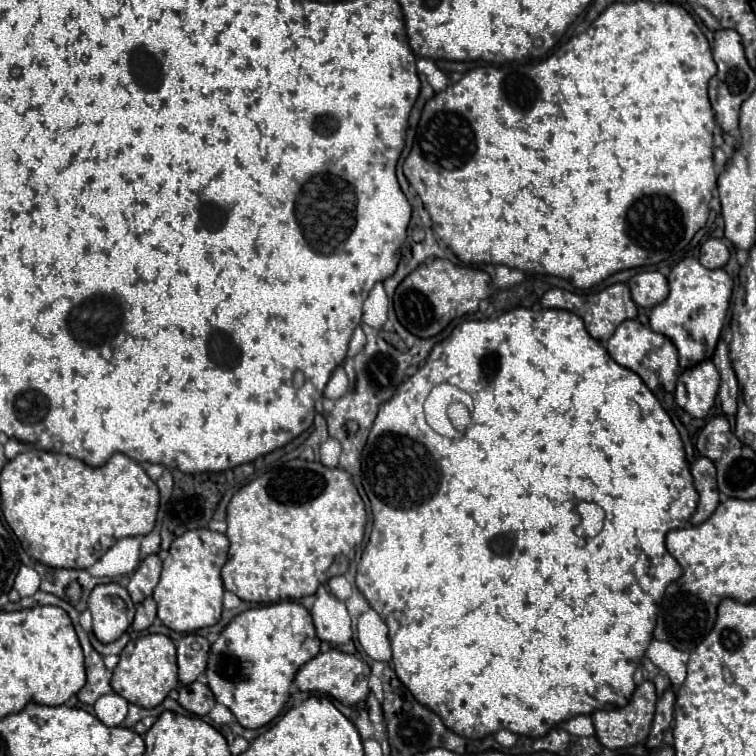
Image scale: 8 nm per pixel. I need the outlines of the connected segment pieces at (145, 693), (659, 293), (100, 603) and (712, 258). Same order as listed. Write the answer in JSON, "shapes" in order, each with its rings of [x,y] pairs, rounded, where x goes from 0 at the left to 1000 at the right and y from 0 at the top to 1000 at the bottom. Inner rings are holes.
{"shapes":[[[[196,839],[180,847],[172,847],[159,865],[159,876],[151,884],[148,913],[167,923],[169,929],[185,937],[209,934],[228,910],[235,905],[235,881],[233,881],[233,854],[217,839]]],[[[868,357],[844,360],[831,370],[836,397],[849,407],[862,407],[884,392],[884,370]]],[[[153,770],[130,772],[119,791],[116,791],[116,807],[122,810],[122,836],[124,841],[143,852],[156,847],[167,831],[177,820],[180,802],[172,794],[167,778],[161,778]]],[[[939,315],[926,328],[926,349],[934,354],[955,354],[966,341],[960,323],[950,315]]]]}

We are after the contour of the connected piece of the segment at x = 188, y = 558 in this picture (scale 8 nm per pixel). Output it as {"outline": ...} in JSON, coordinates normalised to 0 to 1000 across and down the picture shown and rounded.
{"outline":[[[275,698],[251,701],[233,712],[225,722],[225,733],[217,741],[214,762],[204,778],[204,794],[209,799],[209,817],[217,828],[233,836],[257,836],[283,828],[294,812],[294,765],[291,751],[302,738],[302,712]]]}

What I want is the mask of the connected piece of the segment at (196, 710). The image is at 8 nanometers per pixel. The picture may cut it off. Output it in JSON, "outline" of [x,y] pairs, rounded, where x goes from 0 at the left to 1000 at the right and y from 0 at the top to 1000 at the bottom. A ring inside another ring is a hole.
{"outline":[[[254,902],[249,907],[241,907],[235,929],[241,937],[259,947],[272,947],[286,931],[280,913],[270,902]]]}

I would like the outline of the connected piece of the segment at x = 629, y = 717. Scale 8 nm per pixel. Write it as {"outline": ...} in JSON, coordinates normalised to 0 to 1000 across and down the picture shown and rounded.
{"outline":[[[849,902],[833,929],[825,937],[815,937],[815,939],[788,939],[783,944],[783,955],[788,963],[788,974],[794,979],[796,987],[815,992],[815,989],[831,989],[839,984],[849,984],[857,976],[862,952],[865,952],[865,931],[868,931],[868,913],[862,902]]]}

